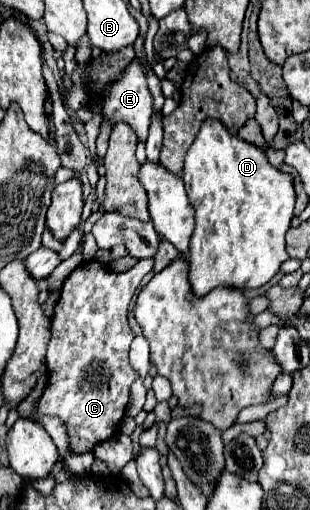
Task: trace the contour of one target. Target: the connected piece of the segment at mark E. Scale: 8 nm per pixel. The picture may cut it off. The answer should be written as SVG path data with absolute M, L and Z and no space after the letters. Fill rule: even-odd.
M134 58L130 62L128 68L124 68L124 74L120 74L120 78L108 86L108 90L104 92L104 108L102 108L102 116L110 118L114 124L124 120L128 122L134 132L138 134L138 140L146 140L148 136L148 128L150 128L150 114L152 114L152 92L148 88L146 82L146 72L148 72L150 62L144 64L142 58Z

